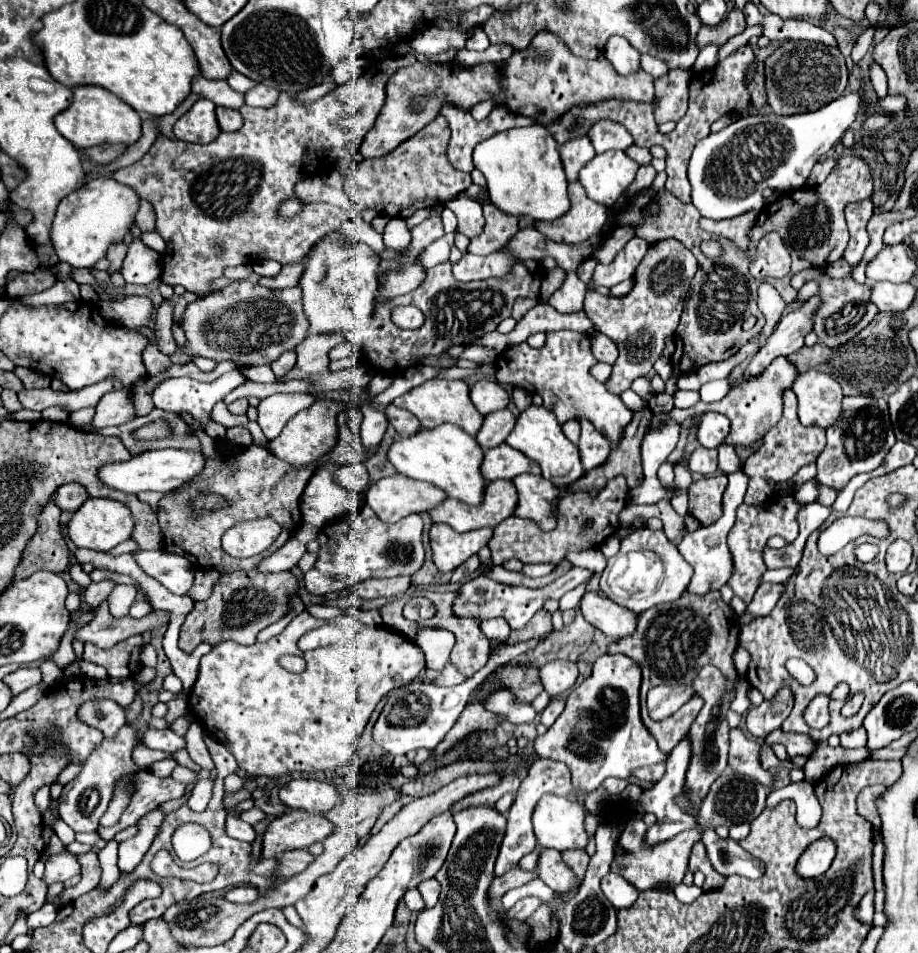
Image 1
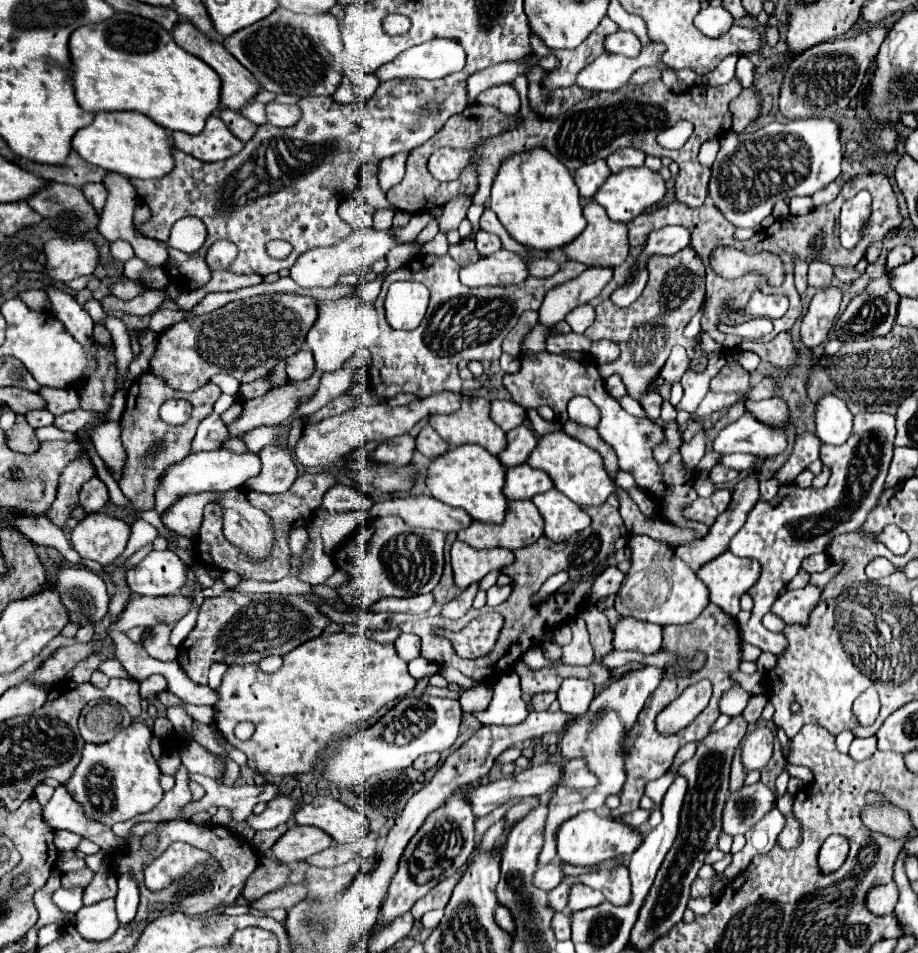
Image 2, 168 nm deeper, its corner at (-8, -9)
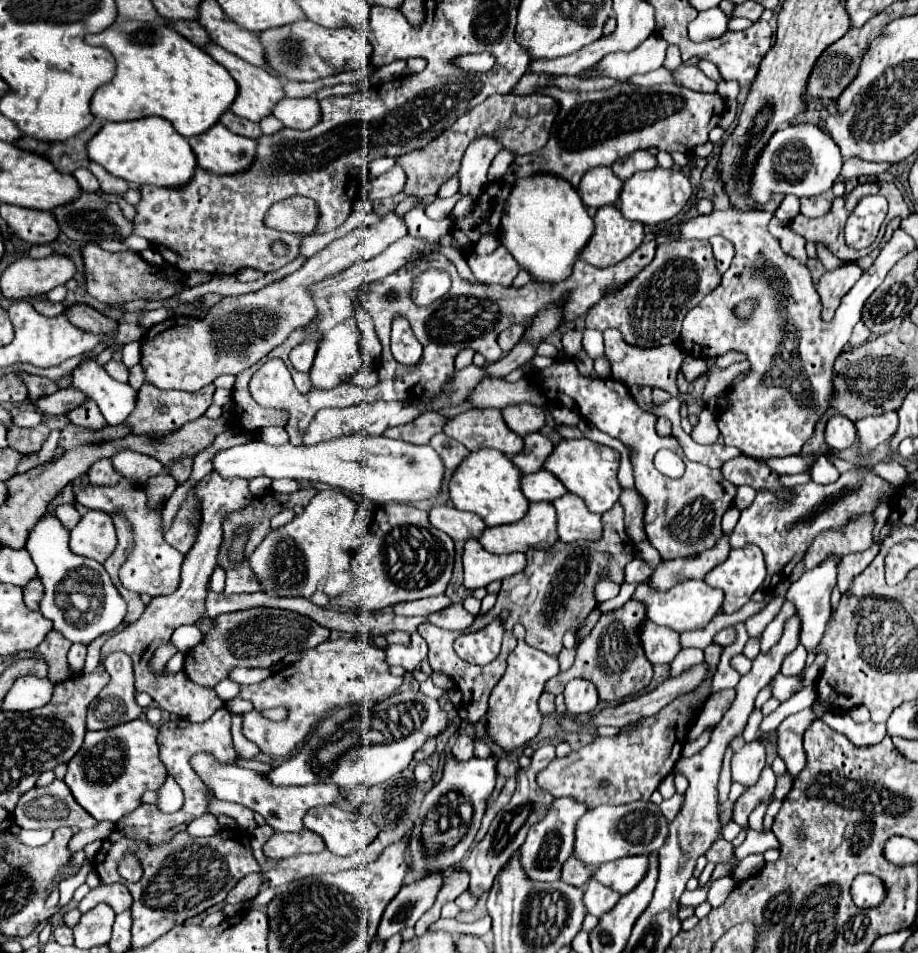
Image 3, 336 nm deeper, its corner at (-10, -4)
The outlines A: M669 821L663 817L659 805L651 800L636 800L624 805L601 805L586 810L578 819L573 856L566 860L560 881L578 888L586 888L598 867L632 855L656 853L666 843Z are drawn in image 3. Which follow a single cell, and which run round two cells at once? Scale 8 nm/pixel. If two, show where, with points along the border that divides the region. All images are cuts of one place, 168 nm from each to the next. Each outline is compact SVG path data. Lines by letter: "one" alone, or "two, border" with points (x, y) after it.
A: two, border (573, 856), (583, 861), (593, 870)

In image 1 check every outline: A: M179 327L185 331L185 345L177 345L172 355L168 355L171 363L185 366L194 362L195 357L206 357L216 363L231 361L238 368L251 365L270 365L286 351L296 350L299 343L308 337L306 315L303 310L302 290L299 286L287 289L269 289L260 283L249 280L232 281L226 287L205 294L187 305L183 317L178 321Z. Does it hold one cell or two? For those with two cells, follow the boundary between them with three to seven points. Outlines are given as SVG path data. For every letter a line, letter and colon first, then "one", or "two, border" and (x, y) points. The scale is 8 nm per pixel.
A: one

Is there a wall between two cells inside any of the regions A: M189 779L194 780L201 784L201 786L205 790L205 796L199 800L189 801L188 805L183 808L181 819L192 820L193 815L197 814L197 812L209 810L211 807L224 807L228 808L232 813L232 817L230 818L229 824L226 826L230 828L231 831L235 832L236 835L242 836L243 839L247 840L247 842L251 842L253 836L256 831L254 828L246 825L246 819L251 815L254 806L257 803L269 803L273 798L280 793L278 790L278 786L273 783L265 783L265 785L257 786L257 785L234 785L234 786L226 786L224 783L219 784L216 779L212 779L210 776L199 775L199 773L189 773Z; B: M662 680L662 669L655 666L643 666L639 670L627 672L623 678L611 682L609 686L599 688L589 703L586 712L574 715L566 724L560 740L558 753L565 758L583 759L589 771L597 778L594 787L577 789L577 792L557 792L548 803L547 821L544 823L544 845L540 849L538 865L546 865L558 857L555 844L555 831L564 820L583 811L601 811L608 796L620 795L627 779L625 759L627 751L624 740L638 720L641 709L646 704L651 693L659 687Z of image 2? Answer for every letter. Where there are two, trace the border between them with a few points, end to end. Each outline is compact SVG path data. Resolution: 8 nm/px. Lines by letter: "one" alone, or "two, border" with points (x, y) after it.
A: one
B: one

